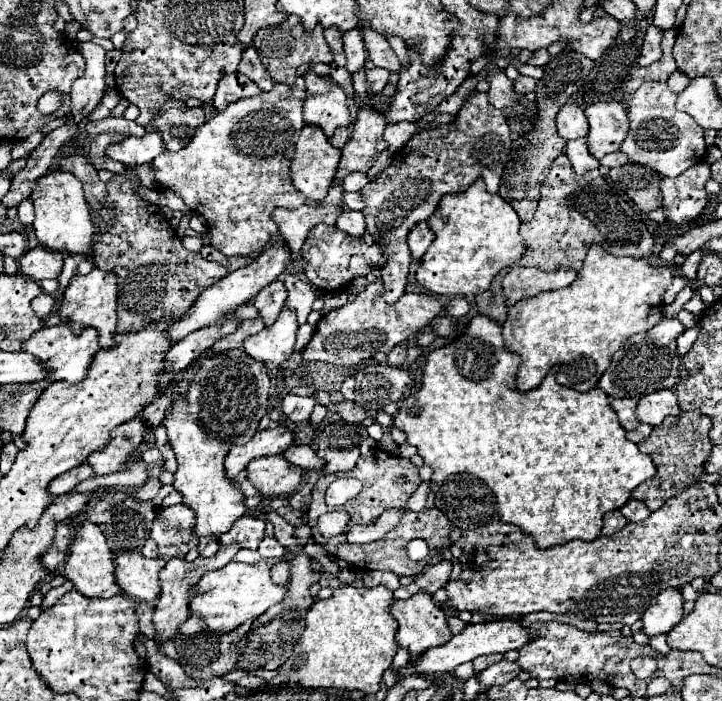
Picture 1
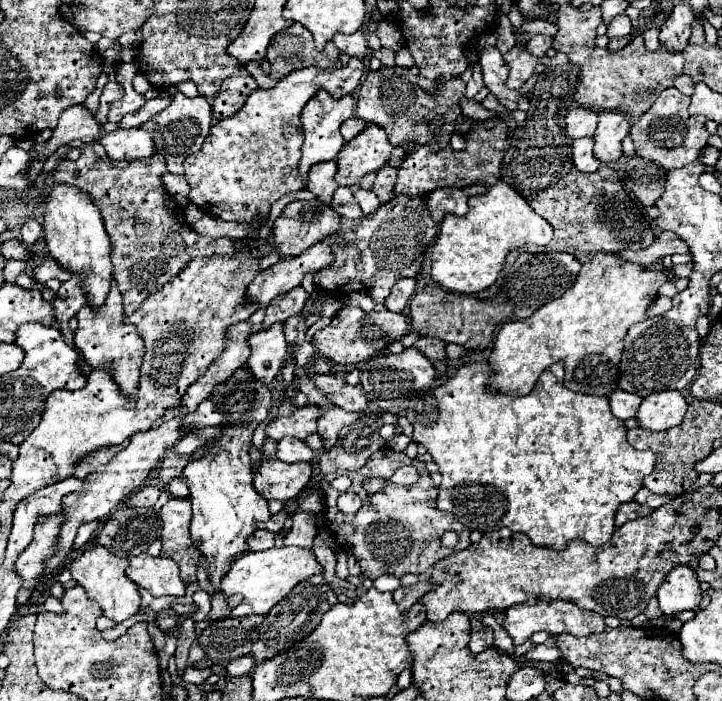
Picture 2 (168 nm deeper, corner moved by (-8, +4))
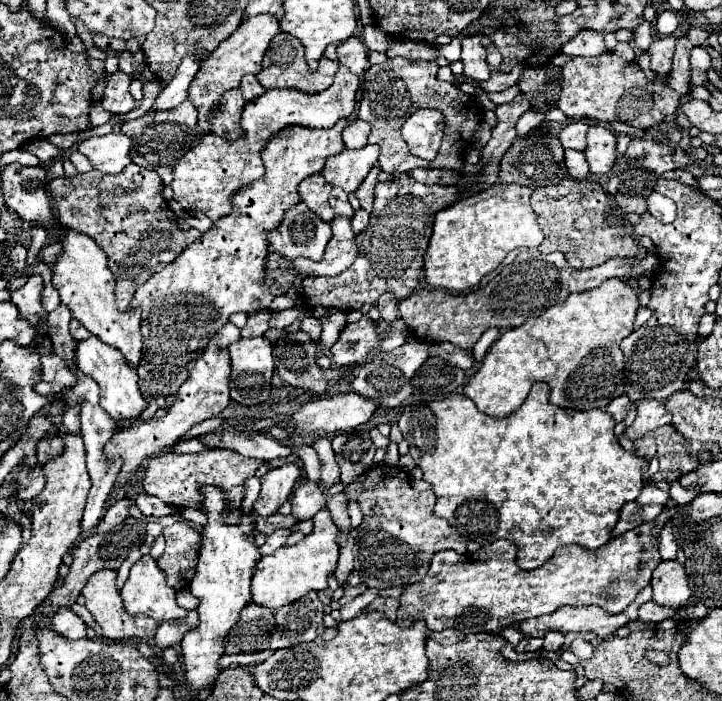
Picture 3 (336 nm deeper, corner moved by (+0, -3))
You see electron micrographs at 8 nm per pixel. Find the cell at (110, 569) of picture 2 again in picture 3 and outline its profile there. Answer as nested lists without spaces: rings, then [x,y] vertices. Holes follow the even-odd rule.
[[[98,570],[96,574],[92,574],[86,582],[86,586],[82,588],[82,596],[86,600],[86,608],[92,614],[94,622],[100,626],[102,636],[108,640],[126,640],[126,638],[140,638],[140,640],[148,640],[156,634],[156,622],[146,618],[146,616],[130,616],[124,610],[124,602],[116,590],[116,572],[112,570]]]

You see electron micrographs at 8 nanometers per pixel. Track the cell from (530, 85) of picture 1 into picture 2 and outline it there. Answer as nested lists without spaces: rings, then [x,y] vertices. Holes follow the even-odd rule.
[[[512,47],[506,55],[504,55],[506,63],[510,65],[510,75],[506,79],[506,87],[510,89],[520,89],[530,75],[534,75],[534,67],[544,64],[549,66],[562,66],[569,63],[568,56],[558,52],[554,57],[535,57],[526,49],[526,47]]]

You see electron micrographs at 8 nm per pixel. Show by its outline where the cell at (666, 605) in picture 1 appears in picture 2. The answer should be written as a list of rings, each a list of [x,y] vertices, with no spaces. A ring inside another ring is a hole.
[[[676,565],[656,591],[664,615],[696,609],[702,601],[700,583],[690,565]]]

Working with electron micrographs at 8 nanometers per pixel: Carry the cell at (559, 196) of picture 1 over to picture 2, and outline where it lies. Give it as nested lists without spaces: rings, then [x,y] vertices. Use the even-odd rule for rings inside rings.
[[[602,165],[594,173],[580,173],[572,169],[568,175],[564,175],[564,179],[560,179],[558,185],[536,195],[532,207],[554,227],[552,241],[538,249],[572,253],[580,263],[588,263],[598,251],[638,251],[650,247],[654,241],[654,233],[644,209],[622,189],[616,171],[608,165]]]

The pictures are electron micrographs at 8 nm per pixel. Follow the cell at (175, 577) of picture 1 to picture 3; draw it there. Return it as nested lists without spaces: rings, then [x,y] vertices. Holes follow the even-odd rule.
[[[276,530],[274,534],[270,534],[268,538],[266,538],[266,542],[264,542],[264,546],[260,546],[260,554],[272,554],[272,552],[276,552],[280,546],[284,546],[284,542],[286,542],[286,538],[290,536],[290,532],[292,530]]]

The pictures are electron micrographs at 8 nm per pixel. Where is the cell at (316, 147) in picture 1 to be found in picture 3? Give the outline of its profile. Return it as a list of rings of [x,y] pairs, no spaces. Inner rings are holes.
[[[314,174],[304,178],[304,182],[300,182],[300,198],[302,202],[306,202],[306,206],[316,212],[320,218],[324,218],[326,222],[330,222],[334,218],[334,210],[328,204],[328,194],[330,194],[332,186],[328,182],[324,182],[322,174]]]

